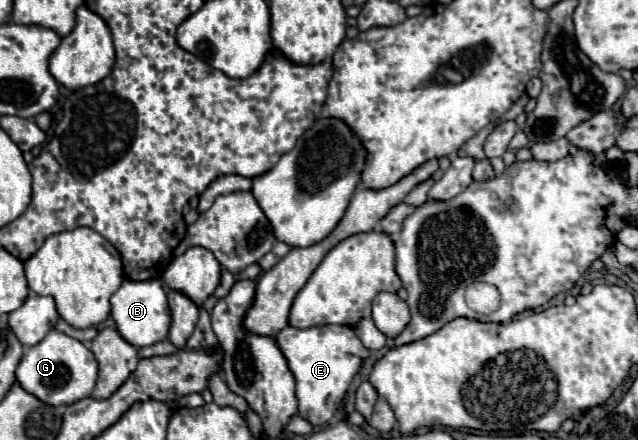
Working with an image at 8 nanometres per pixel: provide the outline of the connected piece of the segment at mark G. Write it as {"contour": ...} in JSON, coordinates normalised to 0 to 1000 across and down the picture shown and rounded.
{"contour":[[[82,748],[60,784],[47,789],[28,839],[25,866],[63,911],[75,920],[113,920],[132,902],[138,902],[150,875],[154,857],[154,820],[147,816],[144,798],[132,789],[122,770],[113,770],[88,748]]]}

